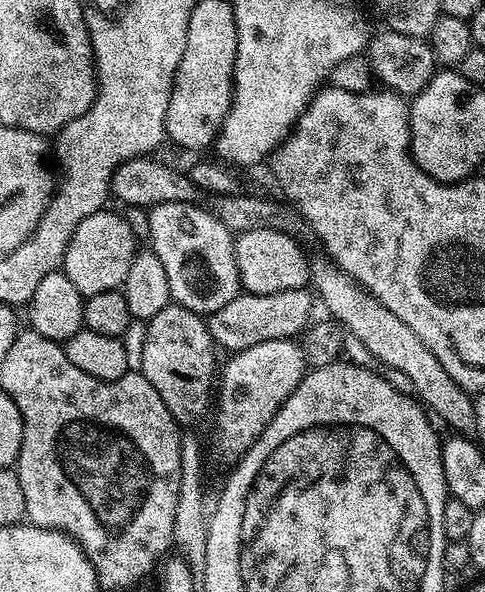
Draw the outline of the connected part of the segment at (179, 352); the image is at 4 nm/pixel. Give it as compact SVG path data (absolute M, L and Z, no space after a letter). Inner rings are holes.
M170 304L155 312L155 316L148 319L144 326L145 339L141 342L139 373L147 379L151 388L155 388L155 392L159 392L159 396L163 396L163 404L167 404L167 412L171 412L177 425L182 428L193 428L196 422L204 420L208 410L210 413L211 399L215 394L215 375L219 370L219 362L217 366L217 358L213 355L215 343L213 337L209 335L206 319L187 308Z

